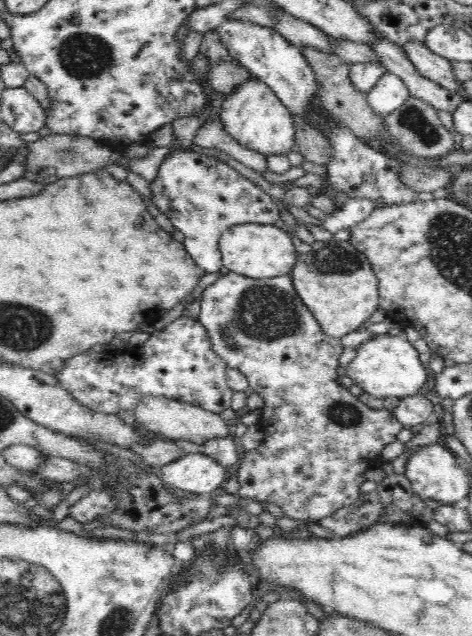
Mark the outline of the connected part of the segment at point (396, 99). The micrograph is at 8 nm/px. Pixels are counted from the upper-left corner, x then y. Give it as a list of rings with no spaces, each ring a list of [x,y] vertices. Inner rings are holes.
[[[386,71],[366,96],[371,110],[385,117],[402,107],[409,99],[410,93],[400,77]]]

